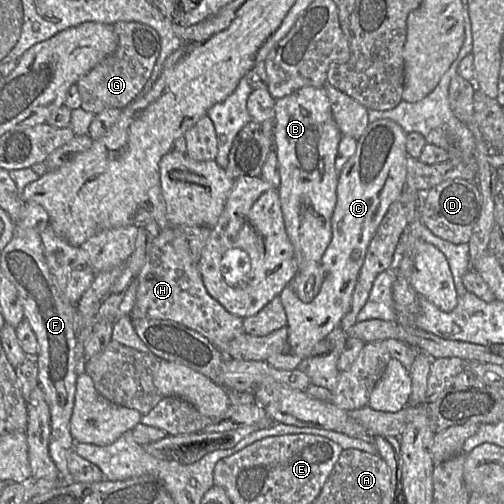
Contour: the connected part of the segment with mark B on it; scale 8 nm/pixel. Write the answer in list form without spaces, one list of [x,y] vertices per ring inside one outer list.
[[[303,87],[275,100],[273,147],[280,174],[277,191],[296,259],[296,273],[290,284],[299,299],[309,303],[319,293],[324,280],[322,257],[332,239],[331,219],[338,184],[335,160],[343,134],[333,118],[325,87]]]

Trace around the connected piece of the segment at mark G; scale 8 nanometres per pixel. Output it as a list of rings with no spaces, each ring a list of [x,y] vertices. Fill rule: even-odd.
[[[119,21],[113,24],[113,28],[118,36],[116,50],[76,83],[81,108],[95,115],[109,108],[124,109],[140,96],[160,53],[160,37],[152,27],[139,22]]]

